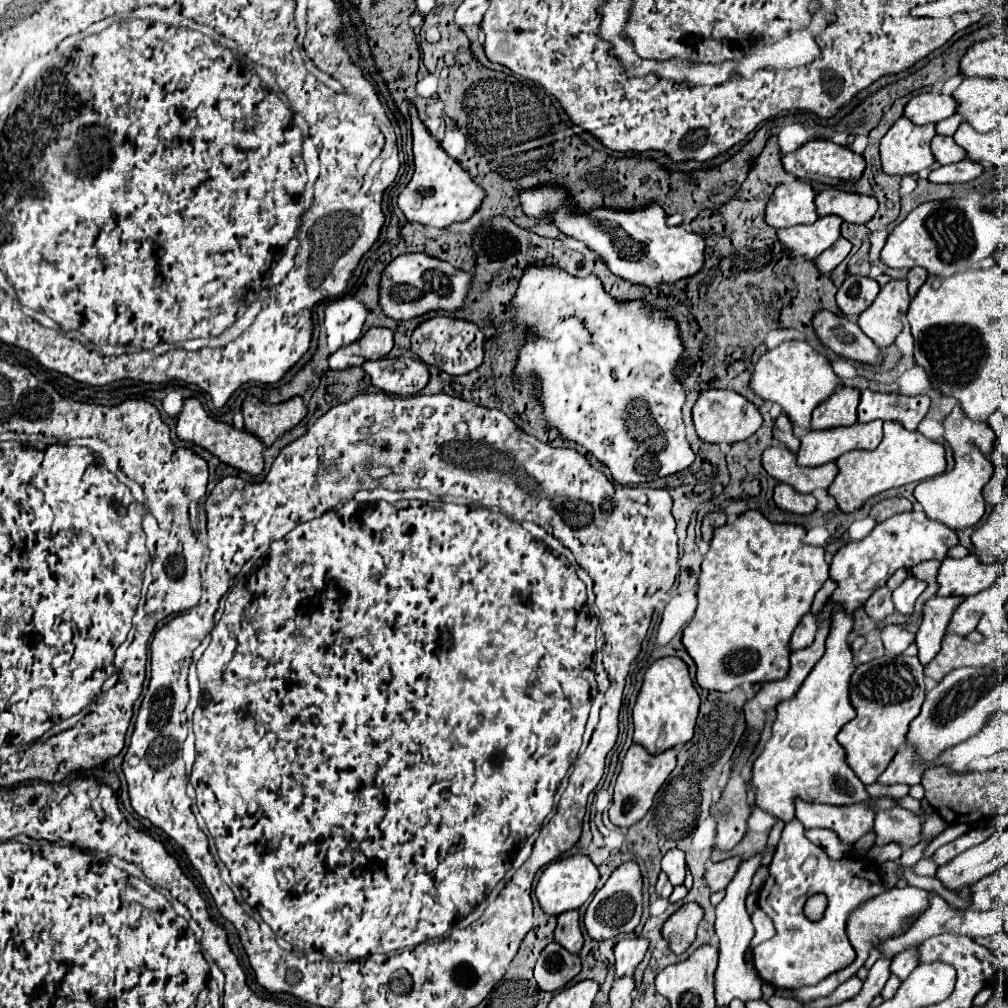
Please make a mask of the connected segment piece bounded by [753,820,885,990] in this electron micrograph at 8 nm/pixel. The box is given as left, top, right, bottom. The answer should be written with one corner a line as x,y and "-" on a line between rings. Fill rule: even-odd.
799,820
785,824
777,852
769,864
769,878
759,892
759,908
773,920
777,936
753,948
753,964
759,976
777,986
797,990
815,986
829,974
847,968
855,960
855,950
847,938
847,916
871,896
885,892
883,882
869,860
831,860
821,848
805,838
-
807,860
807,870
801,866
-
813,894
825,894
829,906
823,920
811,922
803,914
803,902

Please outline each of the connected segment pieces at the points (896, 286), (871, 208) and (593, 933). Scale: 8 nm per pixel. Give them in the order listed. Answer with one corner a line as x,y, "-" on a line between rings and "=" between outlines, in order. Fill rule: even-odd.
891,280
881,290
877,300
859,316
861,330
879,346
887,348
903,330
903,316
907,314
911,296
907,294
907,280
=
825,188
815,198
819,216
839,216
849,224
867,224
877,214
877,200
873,196
847,194
837,188
=
637,862
621,864
605,882
601,890
595,892
587,912
585,912
585,928
593,940
609,940
619,934
633,932
641,920
641,902
643,902
643,878

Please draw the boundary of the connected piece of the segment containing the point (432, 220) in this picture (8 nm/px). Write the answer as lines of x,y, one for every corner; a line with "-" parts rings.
411,106
411,128
413,128
413,154
415,154
415,176
399,194
399,208
409,222
423,226
447,228
453,222
469,220
485,200
485,192
471,180
467,170
459,166
447,152
433,140
427,128
421,124
415,108

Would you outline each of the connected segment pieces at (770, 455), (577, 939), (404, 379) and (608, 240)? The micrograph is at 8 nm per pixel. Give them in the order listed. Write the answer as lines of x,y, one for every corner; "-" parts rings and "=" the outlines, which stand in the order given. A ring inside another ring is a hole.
785,446
767,448
761,456
761,464
777,482
785,482
801,494
809,494
817,488
829,488
829,484
837,476
835,462
827,462
815,468
801,468
795,460
795,454
=
565,912
557,918
557,928
555,928
555,942
559,942
565,950
577,954
583,946
583,934
581,934
581,924
579,924
579,912
=
383,358
365,362
363,370
371,376
375,388
395,396
419,394
429,384
431,376
427,364
415,358
=
541,186
521,192
521,206
527,216
551,218
561,232
595,250
615,276
639,286
653,288
659,284
675,284
683,278
695,276
705,264
703,236
687,232
683,226
667,226
667,216
657,204
635,212
595,208
589,214
577,214
567,190

